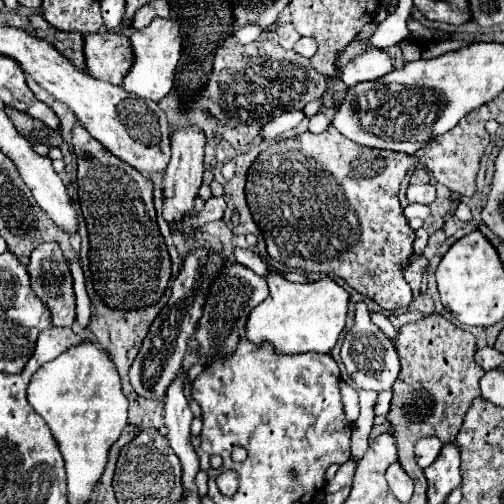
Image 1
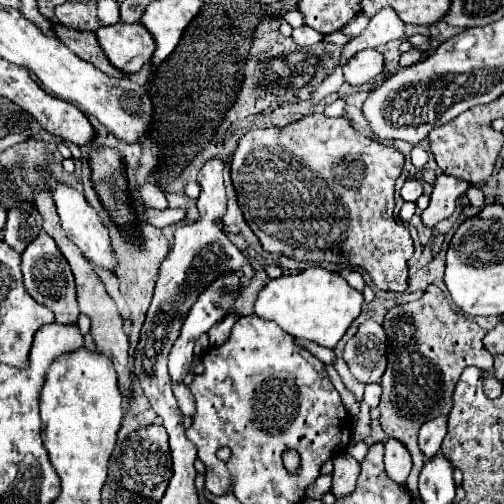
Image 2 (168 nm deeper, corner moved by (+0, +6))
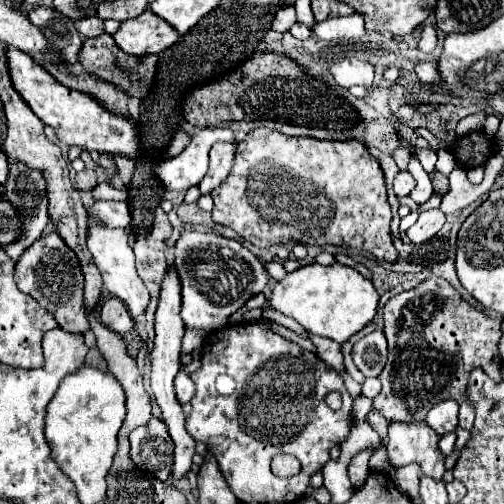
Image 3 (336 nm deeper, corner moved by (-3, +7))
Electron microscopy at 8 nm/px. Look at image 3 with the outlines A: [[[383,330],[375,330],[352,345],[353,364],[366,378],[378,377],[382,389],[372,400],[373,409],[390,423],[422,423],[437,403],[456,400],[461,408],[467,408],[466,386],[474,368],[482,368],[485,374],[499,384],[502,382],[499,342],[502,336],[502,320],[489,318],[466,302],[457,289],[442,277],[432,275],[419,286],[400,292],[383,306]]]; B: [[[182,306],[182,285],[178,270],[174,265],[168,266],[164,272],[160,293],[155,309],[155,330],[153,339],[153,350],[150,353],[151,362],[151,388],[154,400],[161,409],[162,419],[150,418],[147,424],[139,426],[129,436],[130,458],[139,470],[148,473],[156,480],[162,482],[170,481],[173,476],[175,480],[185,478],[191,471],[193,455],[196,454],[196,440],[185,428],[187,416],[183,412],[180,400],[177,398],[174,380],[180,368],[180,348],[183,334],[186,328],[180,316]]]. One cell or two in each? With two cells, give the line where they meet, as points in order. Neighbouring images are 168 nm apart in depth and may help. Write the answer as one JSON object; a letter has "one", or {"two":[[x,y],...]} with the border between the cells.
{"A":{"two":[[382,331],[387,344],[387,356],[378,377]]},"B":{"two":[[162,418],[173,447],[172,475]]}}

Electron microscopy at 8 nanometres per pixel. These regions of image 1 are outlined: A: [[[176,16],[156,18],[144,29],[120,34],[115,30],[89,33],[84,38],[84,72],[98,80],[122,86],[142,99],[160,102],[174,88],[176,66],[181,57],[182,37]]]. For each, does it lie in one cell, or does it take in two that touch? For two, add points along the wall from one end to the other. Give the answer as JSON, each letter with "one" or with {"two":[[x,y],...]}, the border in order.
{"A":{"two":[[128,34],[132,60],[121,81],[121,85]]}}

